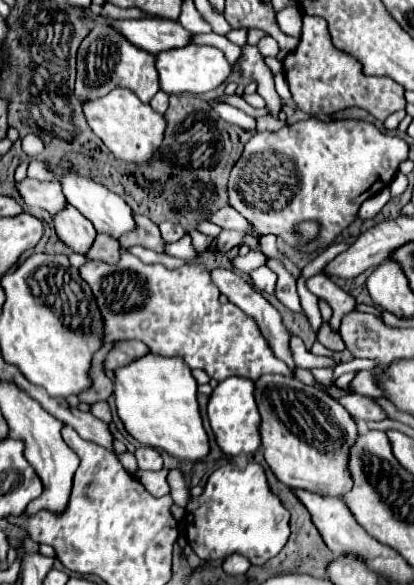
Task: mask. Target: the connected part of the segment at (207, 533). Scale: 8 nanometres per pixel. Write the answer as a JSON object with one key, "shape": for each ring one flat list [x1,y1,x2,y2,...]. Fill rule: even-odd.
{"shape":[[255,462,245,468,225,464,209,476,205,492,191,498,185,512,185,536,193,552,203,560,221,560,237,552,249,558,253,566,263,566,287,544,289,512,269,490,263,466]]}

